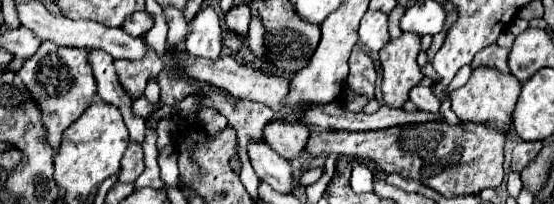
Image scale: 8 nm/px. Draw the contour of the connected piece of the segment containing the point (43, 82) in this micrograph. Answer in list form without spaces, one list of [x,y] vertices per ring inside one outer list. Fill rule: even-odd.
[[[43,41],[41,49],[29,57],[23,67],[19,69],[19,77],[25,81],[27,89],[39,101],[39,107],[45,115],[47,139],[53,151],[59,149],[61,133],[77,121],[77,117],[87,109],[89,103],[95,101],[95,77],[89,65],[89,51],[87,49],[57,49],[51,41]]]

